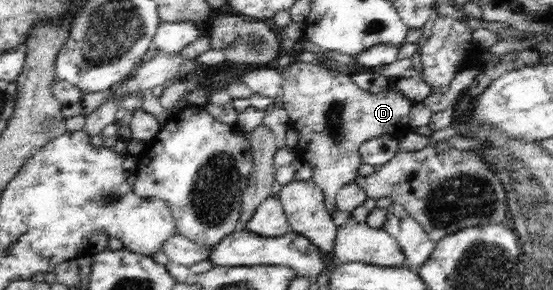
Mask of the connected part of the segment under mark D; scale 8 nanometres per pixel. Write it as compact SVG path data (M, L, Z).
M301 61L293 64L284 62L280 66L280 74L284 79L283 108L286 108L286 112L290 114L294 130L300 132L298 154L302 154L302 158L312 164L314 168L312 180L322 188L325 210L328 214L334 215L335 210L338 209L335 203L337 192L359 176L358 168L362 164L360 146L378 136L392 135L400 140L406 134L413 132L410 125L410 110L415 102L405 97L404 91L393 84L393 79L390 79L390 86L383 93L370 93L358 86L349 75L334 72L323 65Z

